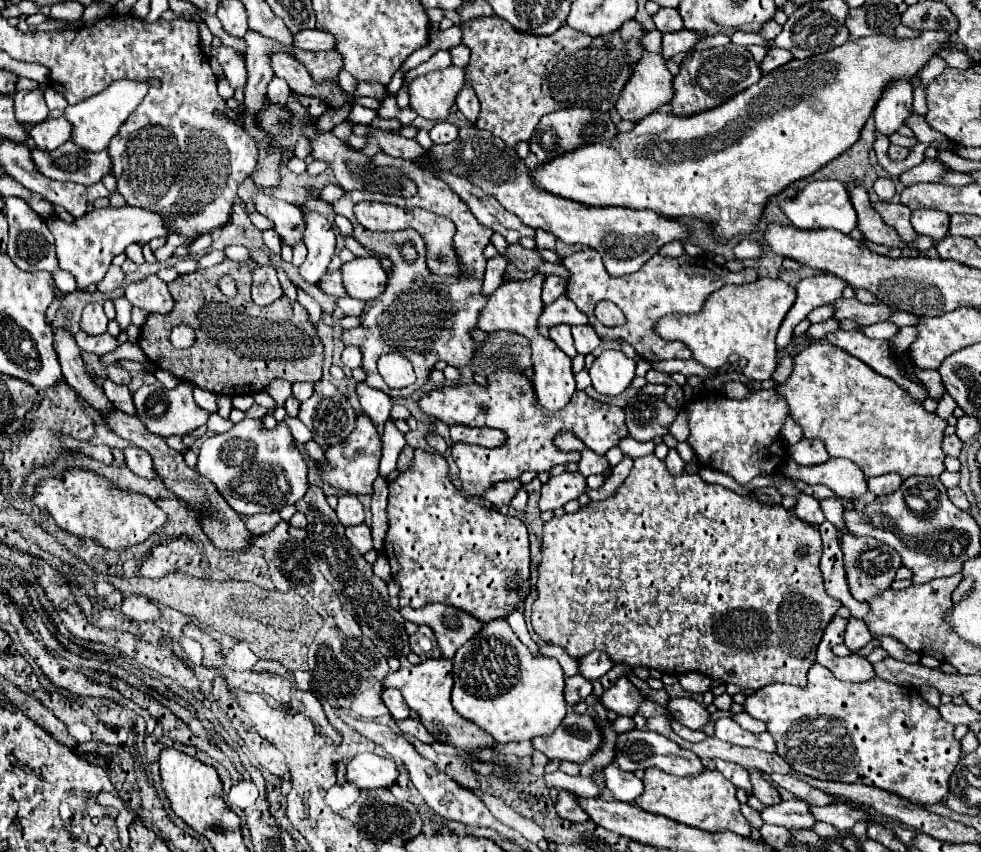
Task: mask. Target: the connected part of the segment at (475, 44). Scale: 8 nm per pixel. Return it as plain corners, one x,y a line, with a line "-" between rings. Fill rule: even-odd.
482,17
462,23
462,43
472,51
470,63
466,67
466,77
480,101
476,127
488,129
514,149
518,141
528,141
542,115
548,115
552,111
564,107
610,111
616,105
622,87
626,85
636,61
644,51
640,45
642,33
644,29
634,19
626,21
620,29
616,29
616,33
608,33
608,37
588,37
584,33
576,33
576,29
568,29
568,25
560,27
548,37
536,37
528,33
518,33
500,17

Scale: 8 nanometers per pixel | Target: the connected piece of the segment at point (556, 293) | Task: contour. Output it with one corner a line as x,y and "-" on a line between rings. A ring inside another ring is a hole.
546,275
544,279
544,287
542,287
542,301
544,305
550,305
552,301
556,301
560,295
564,295
566,291
566,281
558,275

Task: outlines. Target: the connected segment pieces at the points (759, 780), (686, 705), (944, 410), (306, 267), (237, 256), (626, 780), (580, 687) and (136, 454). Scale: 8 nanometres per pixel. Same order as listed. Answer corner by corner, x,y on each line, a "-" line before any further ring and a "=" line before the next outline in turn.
752,771
750,781
752,781
752,795
758,797
764,805
776,805
782,801
778,789
770,781
766,781
760,771
=
684,697
684,699
670,699
668,709
672,711
674,719
680,721
688,729
698,729
702,731
704,725
710,723
710,713
706,707
702,707
698,701
=
946,393
946,395
938,401
938,411
936,411
936,415
942,417
942,419
948,419
948,417
952,415
954,407
956,407
956,401
=
302,209
304,215
304,243
308,247
306,261
300,265
300,273
306,281
318,283
322,273
328,269
328,263
336,249
336,233
334,227
318,213
312,213
308,209
=
230,245
224,249
224,253
228,259
234,259
234,261
252,261
252,257
248,255
248,249
240,245
=
608,765
604,769
604,777
606,777
606,789
618,801
634,801
644,791
642,779
638,779
634,773
618,769
616,765
=
574,675
566,679
566,689
564,689
564,699
568,705
576,705
584,701
592,693
592,683
584,679
582,675
=
126,447
124,455
126,455
126,465
132,473
136,473
138,477
144,477
144,479
158,479
154,465
152,465
152,457
148,457
148,453
144,449

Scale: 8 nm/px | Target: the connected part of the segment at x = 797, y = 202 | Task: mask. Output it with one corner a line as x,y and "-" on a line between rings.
822,179
822,181
812,181
806,187
802,187
794,199
784,199
780,201
782,213
794,223
794,227
800,229
838,229
842,233
850,233
856,227
856,213
850,203
850,195
846,189
846,183
842,181
832,181
832,179

